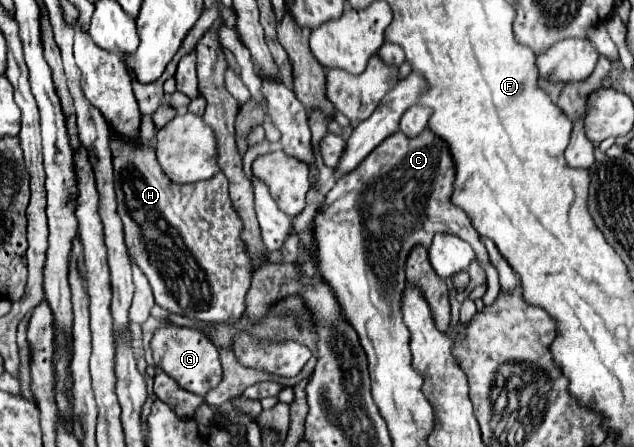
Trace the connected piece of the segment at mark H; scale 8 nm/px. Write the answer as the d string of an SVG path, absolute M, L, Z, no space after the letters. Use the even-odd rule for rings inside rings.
M111 134L111 150L125 244L129 256L147 276L155 302L193 320L237 324L245 312L245 294L257 266L243 244L243 220L231 204L223 172L203 182L181 185L165 176L153 146L135 148L121 144ZM199 186L201 190L197 190Z

